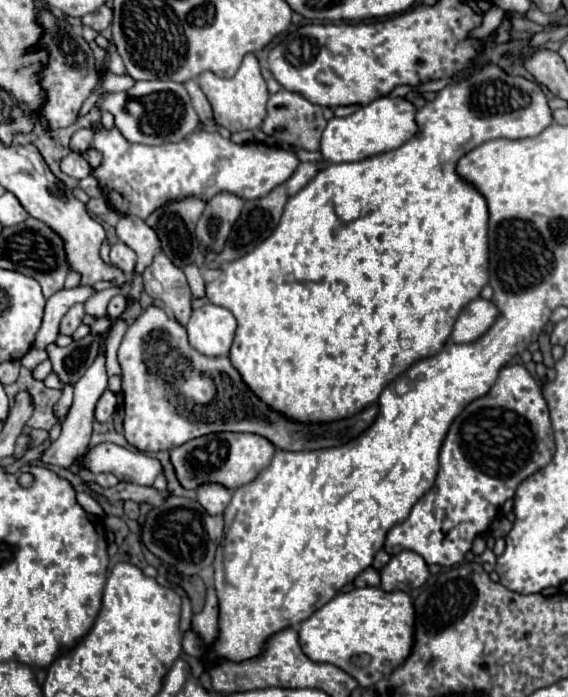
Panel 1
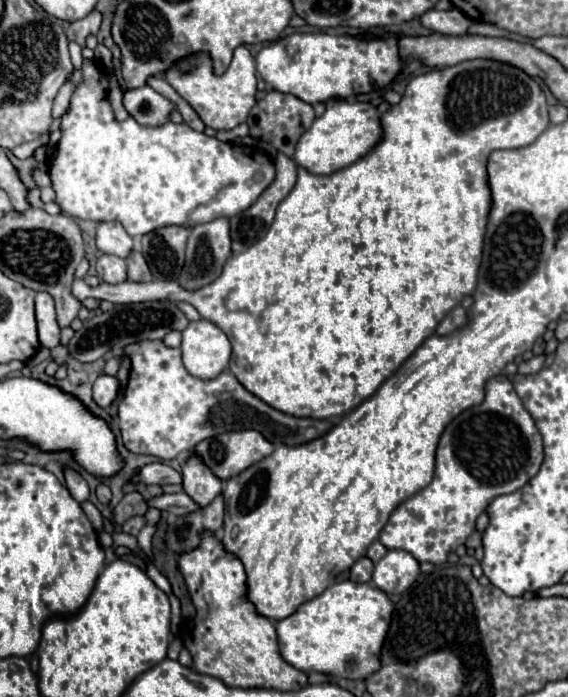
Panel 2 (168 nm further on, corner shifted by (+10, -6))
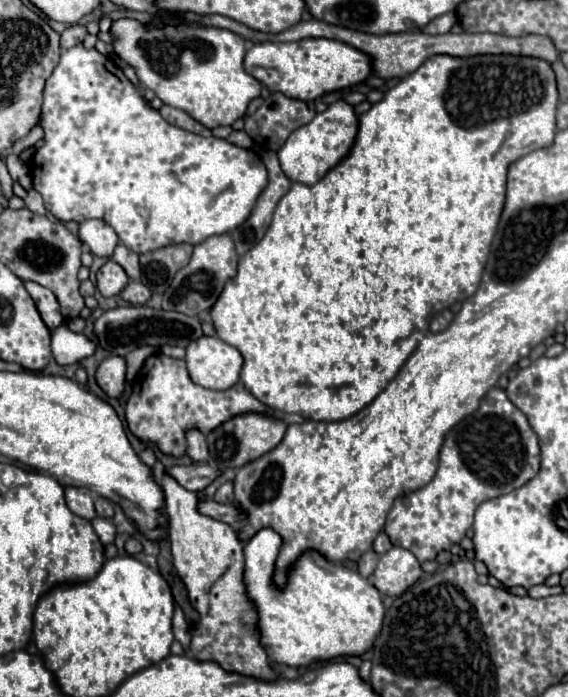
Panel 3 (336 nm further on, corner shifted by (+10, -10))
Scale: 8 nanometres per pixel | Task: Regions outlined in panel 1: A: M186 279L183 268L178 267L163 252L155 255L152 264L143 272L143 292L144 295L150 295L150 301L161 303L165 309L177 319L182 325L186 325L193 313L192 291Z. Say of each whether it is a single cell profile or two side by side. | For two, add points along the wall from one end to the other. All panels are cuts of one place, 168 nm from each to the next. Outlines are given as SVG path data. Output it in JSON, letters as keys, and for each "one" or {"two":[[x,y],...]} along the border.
{"A":"one"}

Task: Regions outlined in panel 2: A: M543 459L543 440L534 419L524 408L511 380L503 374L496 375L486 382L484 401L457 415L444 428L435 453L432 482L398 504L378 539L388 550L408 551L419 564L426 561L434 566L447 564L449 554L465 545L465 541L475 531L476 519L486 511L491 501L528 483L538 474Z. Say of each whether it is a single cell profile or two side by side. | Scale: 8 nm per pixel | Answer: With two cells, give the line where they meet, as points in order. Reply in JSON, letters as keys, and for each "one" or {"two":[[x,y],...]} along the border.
{"A":"one"}

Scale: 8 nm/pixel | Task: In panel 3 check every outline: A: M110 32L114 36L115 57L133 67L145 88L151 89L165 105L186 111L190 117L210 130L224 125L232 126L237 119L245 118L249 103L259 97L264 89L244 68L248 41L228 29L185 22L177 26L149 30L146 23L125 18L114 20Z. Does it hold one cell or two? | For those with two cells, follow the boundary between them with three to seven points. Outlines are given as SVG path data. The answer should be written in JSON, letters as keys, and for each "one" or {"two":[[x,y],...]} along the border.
{"A":"one"}

